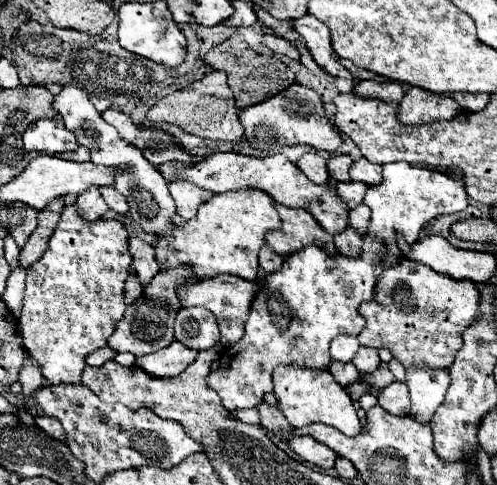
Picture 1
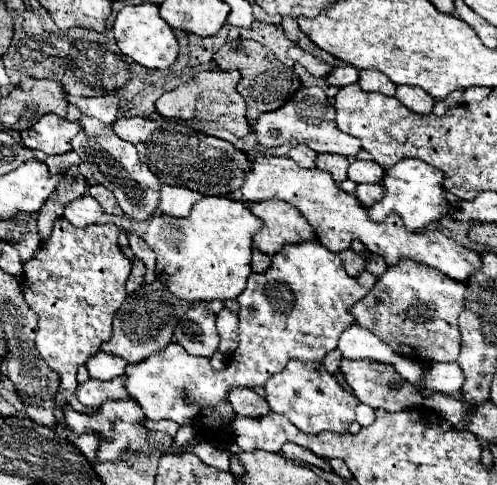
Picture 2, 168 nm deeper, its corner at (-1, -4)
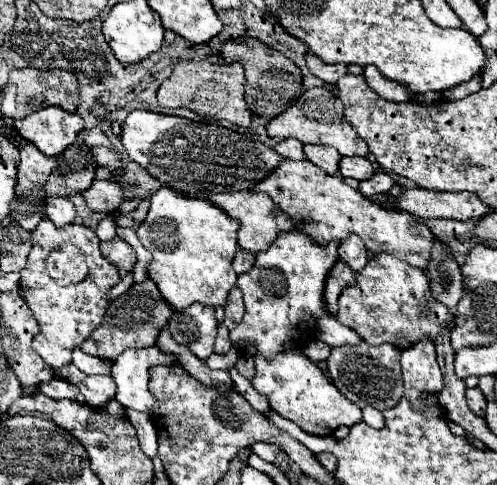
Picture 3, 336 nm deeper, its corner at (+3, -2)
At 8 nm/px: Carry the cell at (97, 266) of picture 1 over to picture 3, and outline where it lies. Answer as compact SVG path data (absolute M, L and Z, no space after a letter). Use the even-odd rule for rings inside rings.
M42 218L42 222L32 230L32 244L28 264L20 270L20 292L40 326L40 332L34 336L34 350L48 366L62 368L72 362L72 350L80 346L96 326L100 326L110 304L110 290L120 282L120 274L118 266L100 254L96 232L84 224L74 222L64 228L56 228L52 220ZM68 262L72 262L72 268L84 266L84 270L88 270L86 276L80 280L62 276L60 270L70 268Z

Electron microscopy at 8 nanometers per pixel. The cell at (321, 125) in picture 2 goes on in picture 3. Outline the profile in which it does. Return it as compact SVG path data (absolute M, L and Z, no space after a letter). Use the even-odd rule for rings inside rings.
M310 88L304 92L286 112L274 116L268 122L268 136L270 138L298 138L302 144L322 144L322 146L332 146L336 148L342 156L366 156L368 146L366 142L344 122L342 118L344 106L342 102L326 88Z

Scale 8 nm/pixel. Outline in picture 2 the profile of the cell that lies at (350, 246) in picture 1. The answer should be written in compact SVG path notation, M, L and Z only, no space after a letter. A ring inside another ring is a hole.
M348 248L348 250L340 252L340 258L344 262L344 268L346 268L348 276L356 278L356 276L362 274L364 264L366 264L366 254L356 254L352 248Z

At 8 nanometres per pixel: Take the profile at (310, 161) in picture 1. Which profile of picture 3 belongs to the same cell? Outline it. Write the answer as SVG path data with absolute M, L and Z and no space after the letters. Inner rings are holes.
M286 138L286 140L278 142L274 150L276 150L282 158L290 158L290 160L304 160L304 158L306 158L304 146L302 146L300 140L296 140L296 138Z

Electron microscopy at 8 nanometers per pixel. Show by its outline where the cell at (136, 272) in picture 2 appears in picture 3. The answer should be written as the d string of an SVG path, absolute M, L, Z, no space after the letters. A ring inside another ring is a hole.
M114 238L114 240L110 240L110 242L102 242L102 244L100 244L100 252L102 252L108 260L112 260L112 264L118 266L122 278L124 278L128 272L132 272L134 266L136 266L136 254L134 254L132 246L128 246L128 244L126 244L124 240L120 240L120 238Z

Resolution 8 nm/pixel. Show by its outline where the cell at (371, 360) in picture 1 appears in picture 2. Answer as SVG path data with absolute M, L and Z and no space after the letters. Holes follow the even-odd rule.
M344 358L340 362L340 372L356 398L372 408L382 408L388 412L398 412L398 410L408 410L424 404L424 396L416 384L408 384L390 364L380 364L374 360L348 360Z

